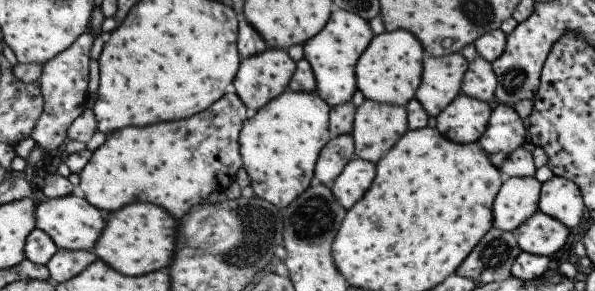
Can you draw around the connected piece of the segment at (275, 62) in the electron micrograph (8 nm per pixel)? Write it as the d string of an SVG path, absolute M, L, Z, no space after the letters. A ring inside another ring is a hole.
M266 48L260 54L240 60L231 83L249 113L262 108L267 102L287 90L288 81L295 69L295 62L288 57L286 50Z

